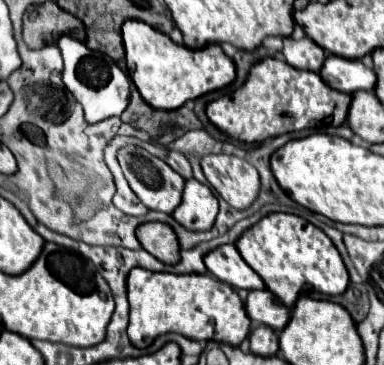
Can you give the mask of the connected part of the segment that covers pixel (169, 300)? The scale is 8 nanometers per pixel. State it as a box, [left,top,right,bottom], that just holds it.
[127,268,251,348]

